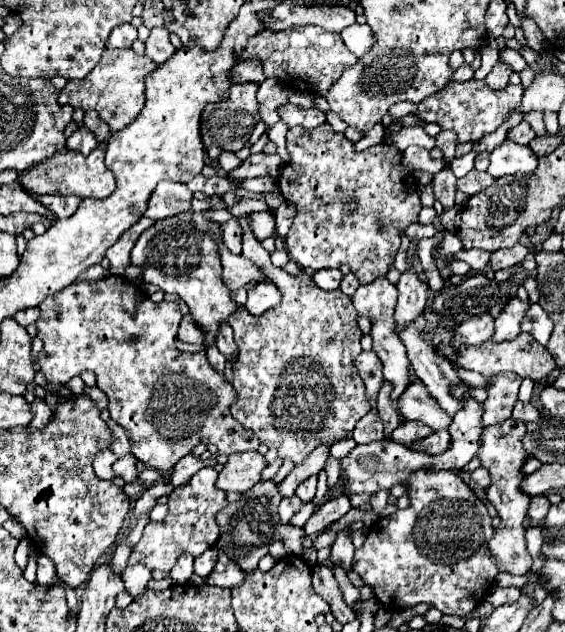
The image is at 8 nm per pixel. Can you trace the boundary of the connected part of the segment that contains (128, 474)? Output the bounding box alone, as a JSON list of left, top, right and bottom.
[112,455,138,483]

